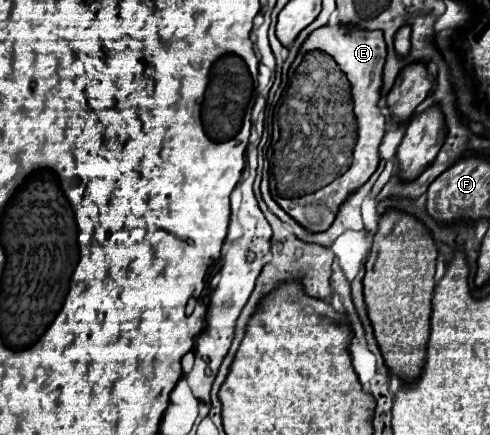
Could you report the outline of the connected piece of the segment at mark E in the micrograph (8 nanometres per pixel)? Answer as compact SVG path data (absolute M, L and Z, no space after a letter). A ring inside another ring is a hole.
M326 24L318 30L314 30L302 44L304 52L310 50L322 50L326 54L330 54L338 64L340 70L348 76L350 84L352 84L352 100L354 100L354 114L356 114L356 122L358 122L358 142L354 146L354 162L352 166L338 176L332 184L312 192L312 194L304 194L300 198L282 198L278 196L278 204L292 216L296 218L304 228L318 232L324 230L332 224L332 218L336 216L336 206L340 206L340 202L344 202L344 198L356 190L356 186L362 186L372 172L376 170L378 162L380 162L380 142L382 136L386 132L386 118L382 116L380 108L378 108L378 100L380 100L380 92L382 92L382 68L386 62L386 42L380 30L370 32L370 30L362 30L358 26L350 26L350 24ZM304 204L318 204L320 206L320 214L322 214L322 222L314 224L306 218L304 214Z

